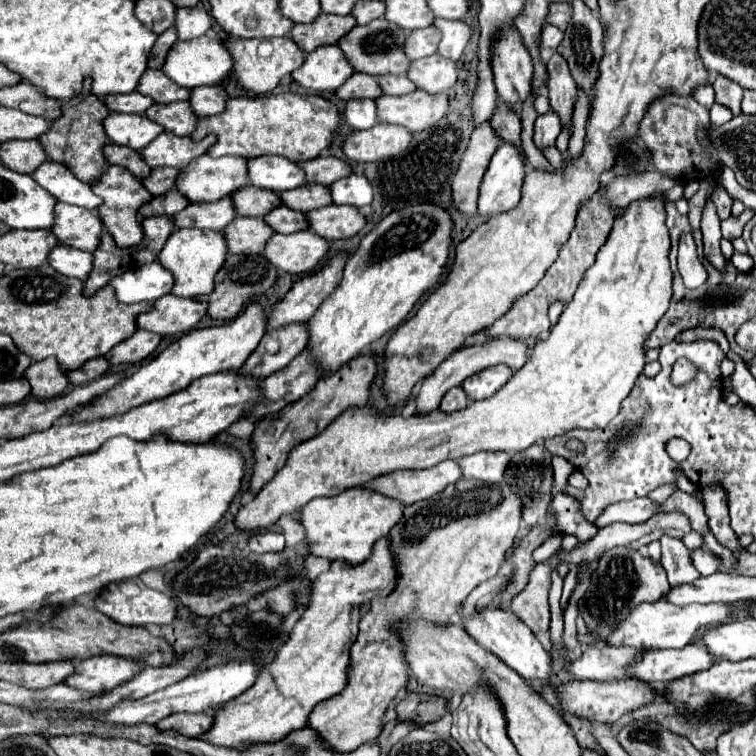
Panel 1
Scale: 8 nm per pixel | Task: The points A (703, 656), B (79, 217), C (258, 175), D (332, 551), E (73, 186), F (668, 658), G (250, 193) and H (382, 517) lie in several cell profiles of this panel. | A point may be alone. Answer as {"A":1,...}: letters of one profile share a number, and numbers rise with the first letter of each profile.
{"A":1,"B":2,"C":3,"D":4,"E":5,"F":1,"G":6,"H":4}

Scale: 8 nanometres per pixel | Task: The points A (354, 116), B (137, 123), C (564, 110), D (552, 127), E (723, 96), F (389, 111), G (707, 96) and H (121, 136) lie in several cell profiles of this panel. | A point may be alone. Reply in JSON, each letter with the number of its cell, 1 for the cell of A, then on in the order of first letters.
{"A":1,"B":2,"C":3,"D":4,"E":5,"F":6,"G":7,"H":2}

